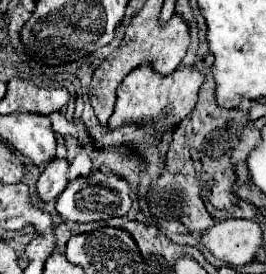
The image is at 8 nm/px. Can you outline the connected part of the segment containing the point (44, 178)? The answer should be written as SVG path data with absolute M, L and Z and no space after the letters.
M55 157L49 161L37 181L37 193L43 201L57 199L63 189L67 187L67 173L69 173L69 161Z

